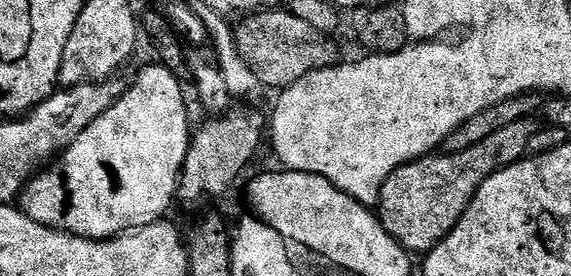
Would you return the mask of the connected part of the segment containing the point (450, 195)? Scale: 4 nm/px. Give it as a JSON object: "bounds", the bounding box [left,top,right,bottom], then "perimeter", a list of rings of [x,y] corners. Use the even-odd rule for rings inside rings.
{"bounds":[377,118,541,254],"perimeter":[[[528,118],[504,126],[502,130],[496,130],[493,134],[489,134],[489,138],[477,142],[477,146],[469,146],[469,150],[422,156],[420,160],[414,160],[397,170],[393,170],[393,174],[389,174],[389,178],[385,178],[385,182],[381,186],[377,205],[379,221],[383,223],[387,233],[402,248],[407,249],[412,254],[430,252],[451,233],[453,226],[457,226],[457,222],[465,214],[469,202],[488,178],[497,174],[502,168],[508,168],[511,164],[515,164],[528,155],[527,143],[529,138],[533,138],[533,134],[537,134],[541,127],[540,121],[536,120],[535,118]]]}

